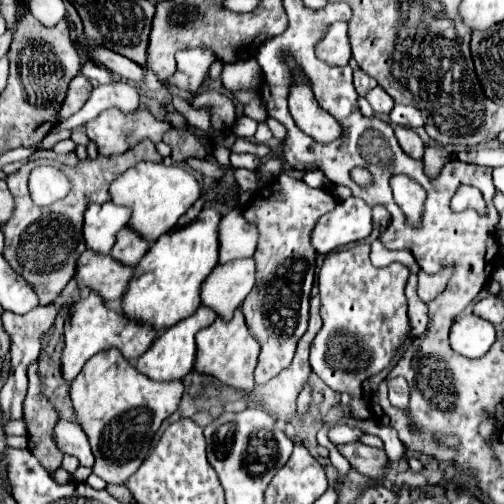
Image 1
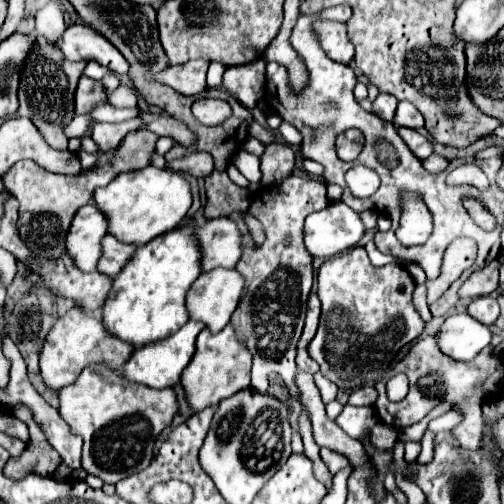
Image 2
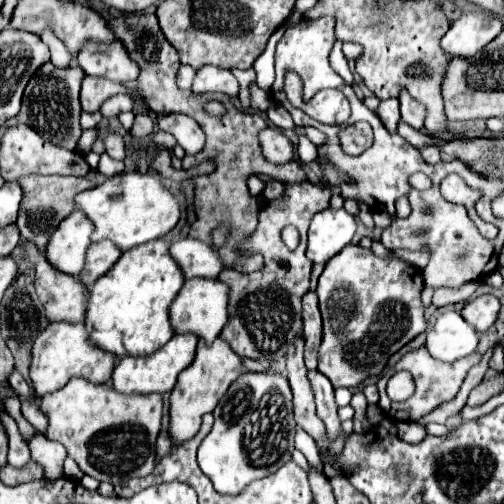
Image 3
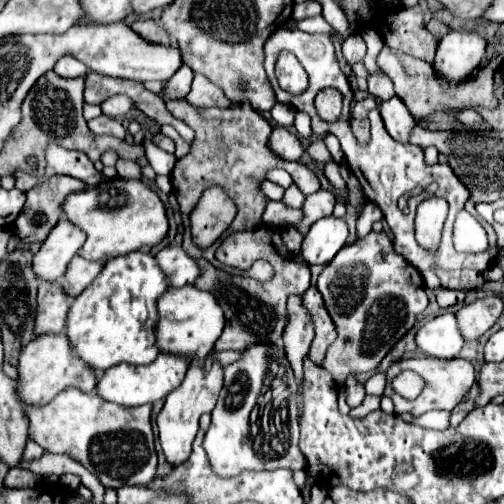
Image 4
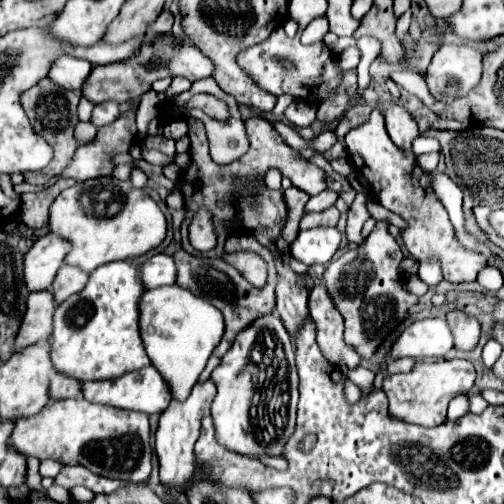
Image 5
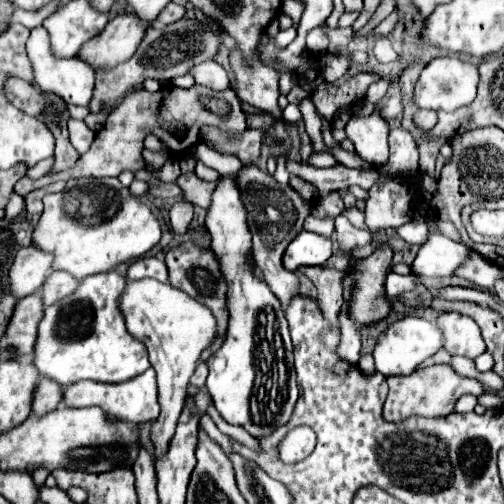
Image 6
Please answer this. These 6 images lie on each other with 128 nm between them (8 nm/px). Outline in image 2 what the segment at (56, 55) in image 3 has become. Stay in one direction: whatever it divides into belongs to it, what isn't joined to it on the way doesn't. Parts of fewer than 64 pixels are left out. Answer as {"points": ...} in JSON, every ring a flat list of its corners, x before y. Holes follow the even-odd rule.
{"points":[[48,2,44,8,36,14,36,32,38,36,46,38,50,44,58,44,62,38,62,32,66,30,62,10,56,2]]}

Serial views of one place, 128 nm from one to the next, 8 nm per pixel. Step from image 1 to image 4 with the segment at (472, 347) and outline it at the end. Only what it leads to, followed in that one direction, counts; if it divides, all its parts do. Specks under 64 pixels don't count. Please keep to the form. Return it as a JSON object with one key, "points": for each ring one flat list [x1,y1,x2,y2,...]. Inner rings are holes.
{"points":[[446,312,428,320,416,332,414,340,418,350,434,358,456,358,460,348,466,342,458,330,456,316,452,312]]}

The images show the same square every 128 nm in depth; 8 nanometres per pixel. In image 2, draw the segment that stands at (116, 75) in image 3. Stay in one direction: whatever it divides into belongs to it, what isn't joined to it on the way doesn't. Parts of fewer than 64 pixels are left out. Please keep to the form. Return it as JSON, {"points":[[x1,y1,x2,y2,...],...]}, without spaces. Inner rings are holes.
{"points":[[90,60,90,62,86,64,86,72,88,72,88,76,94,78,94,80,102,80,106,74,112,74,110,68,104,68,102,64,96,64,94,60]]}

